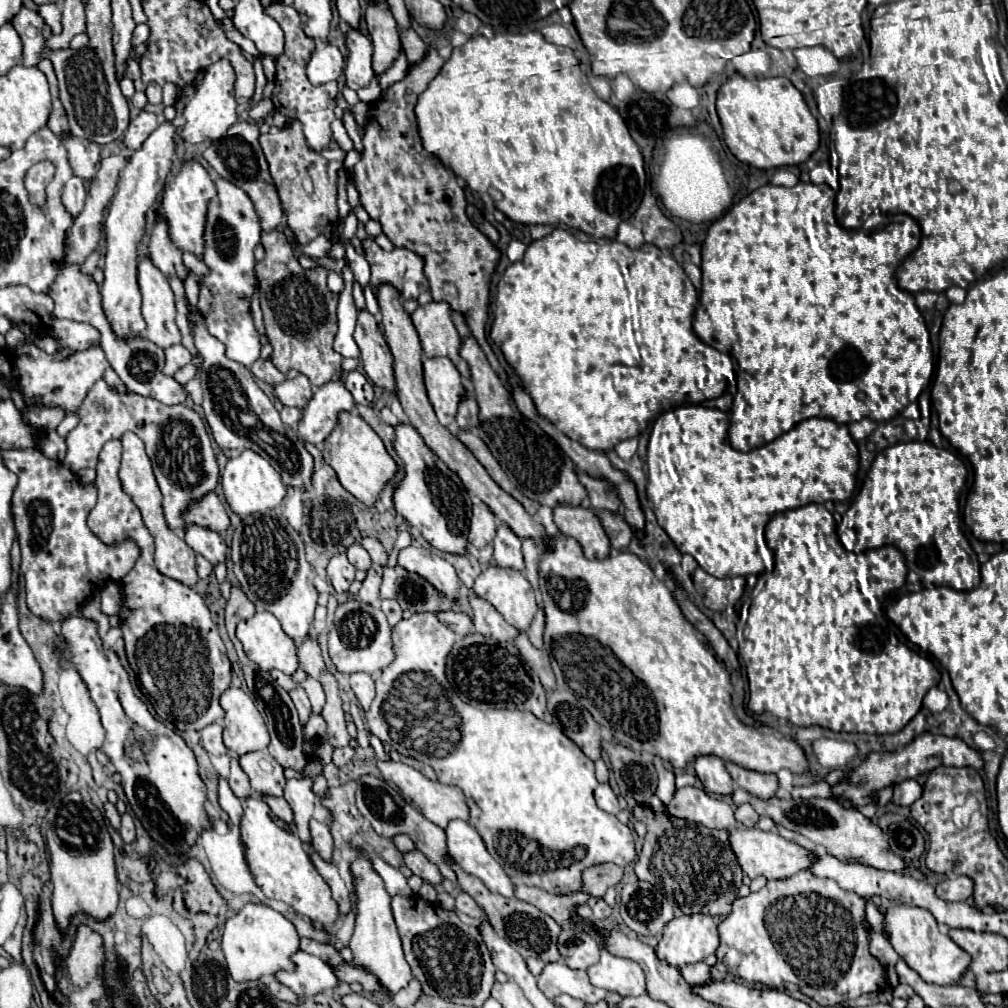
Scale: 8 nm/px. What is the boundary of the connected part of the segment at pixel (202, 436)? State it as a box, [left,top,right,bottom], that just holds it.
[64,378,218,532]

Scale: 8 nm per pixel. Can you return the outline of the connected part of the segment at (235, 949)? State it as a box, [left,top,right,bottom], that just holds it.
[222,904,300,982]

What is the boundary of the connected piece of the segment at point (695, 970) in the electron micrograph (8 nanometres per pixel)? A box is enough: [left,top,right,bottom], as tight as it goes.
[680,962,712,986]

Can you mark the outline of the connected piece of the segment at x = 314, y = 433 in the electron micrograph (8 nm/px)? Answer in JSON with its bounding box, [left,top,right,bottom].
[298,380,356,444]

